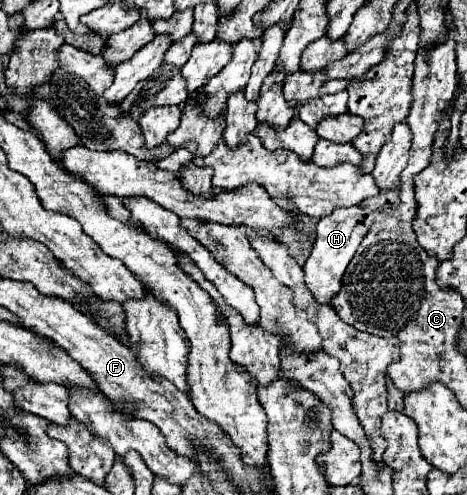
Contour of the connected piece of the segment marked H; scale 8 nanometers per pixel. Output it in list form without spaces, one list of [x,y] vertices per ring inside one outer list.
[[[370,198],[352,208],[338,208],[338,210],[334,210],[334,214],[330,214],[318,222],[316,242],[314,242],[312,254],[308,256],[308,260],[304,264],[304,274],[306,274],[306,286],[320,302],[330,302],[330,298],[334,294],[338,294],[338,290],[342,286],[344,270],[350,264],[352,256],[356,254],[360,242],[372,228],[372,224],[374,224],[374,218],[370,218]]]

